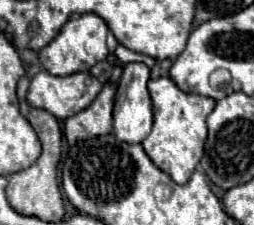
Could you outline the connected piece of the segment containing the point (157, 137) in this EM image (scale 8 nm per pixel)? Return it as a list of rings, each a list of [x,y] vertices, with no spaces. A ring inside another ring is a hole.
[[[170,77],[150,79],[148,91],[154,105],[154,127],[150,135],[142,141],[144,151],[154,161],[156,167],[160,167],[164,173],[168,173],[176,183],[186,183],[190,173],[196,169],[202,153],[204,153],[204,141],[206,141],[206,117],[214,109],[216,101],[210,97],[184,93],[178,89],[178,85]]]

